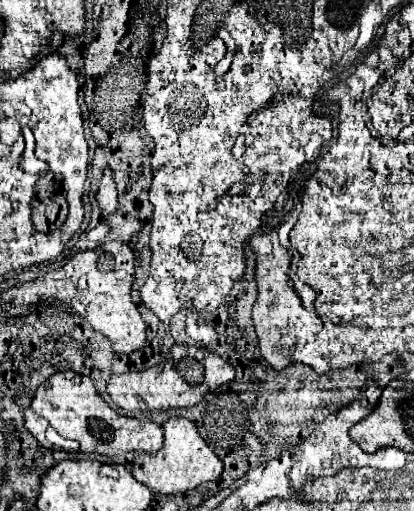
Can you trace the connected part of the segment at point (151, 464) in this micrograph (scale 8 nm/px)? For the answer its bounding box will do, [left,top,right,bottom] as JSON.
[132,417,222,493]

